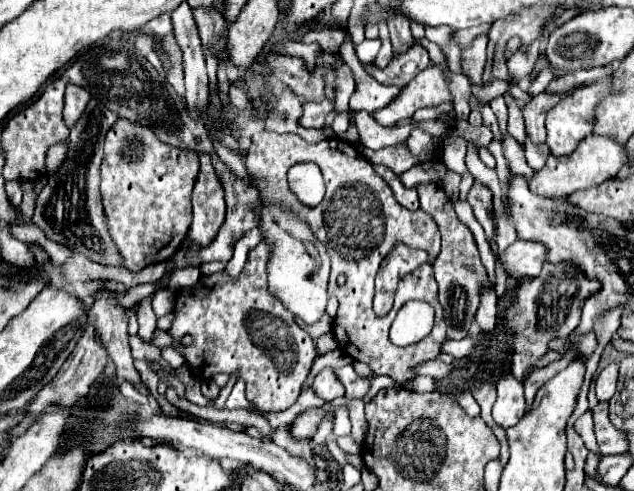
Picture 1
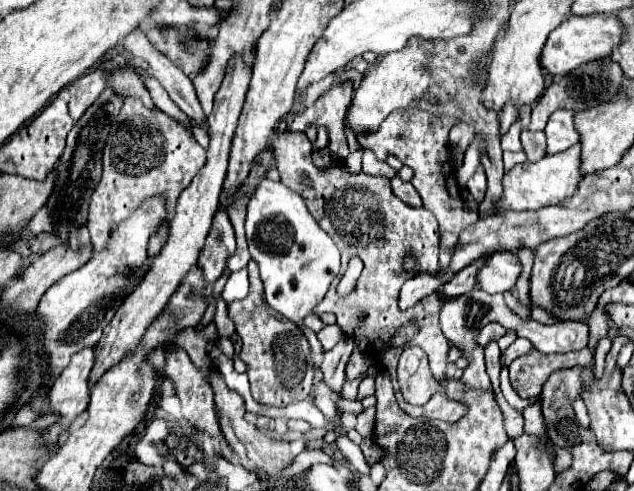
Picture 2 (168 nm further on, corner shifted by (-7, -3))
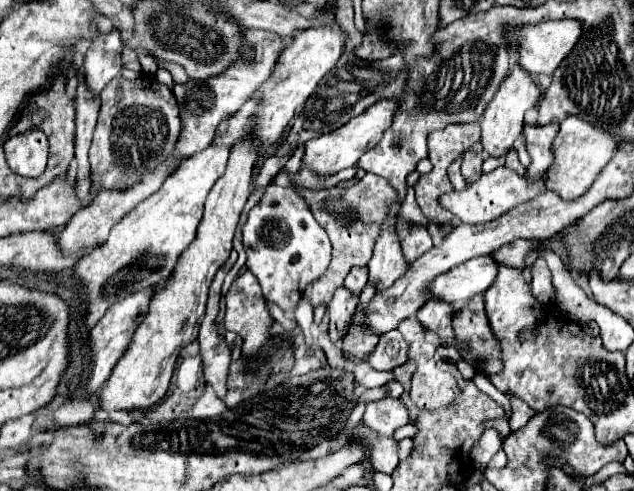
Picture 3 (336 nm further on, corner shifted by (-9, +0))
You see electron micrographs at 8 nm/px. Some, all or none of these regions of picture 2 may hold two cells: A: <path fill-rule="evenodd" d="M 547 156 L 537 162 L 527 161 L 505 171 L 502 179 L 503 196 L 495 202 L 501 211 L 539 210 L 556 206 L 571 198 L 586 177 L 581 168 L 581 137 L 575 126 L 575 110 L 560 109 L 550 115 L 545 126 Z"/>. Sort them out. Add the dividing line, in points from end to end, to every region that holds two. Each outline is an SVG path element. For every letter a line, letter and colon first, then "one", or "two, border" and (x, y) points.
A: two, border (579, 143), (575, 143), (562, 151), (547, 155)

